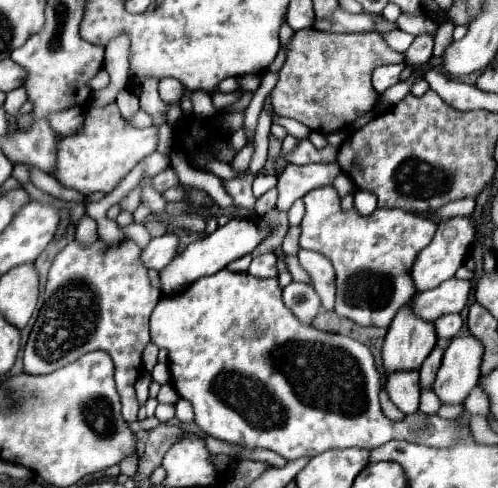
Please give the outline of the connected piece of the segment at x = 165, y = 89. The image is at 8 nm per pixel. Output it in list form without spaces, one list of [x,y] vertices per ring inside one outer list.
[[[170,78],[160,80],[160,98],[162,98],[166,104],[170,104],[170,102],[178,104],[182,92],[184,92],[184,86],[182,86],[178,80],[170,80]]]

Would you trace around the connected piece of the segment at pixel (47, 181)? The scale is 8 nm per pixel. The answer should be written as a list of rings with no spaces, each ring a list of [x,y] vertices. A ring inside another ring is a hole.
[[[28,166],[30,168],[30,180],[36,188],[52,194],[54,198],[60,198],[60,200],[84,200],[82,194],[78,194],[76,190],[68,190],[68,188],[62,188],[50,174],[42,172],[40,168],[34,168],[34,166]]]

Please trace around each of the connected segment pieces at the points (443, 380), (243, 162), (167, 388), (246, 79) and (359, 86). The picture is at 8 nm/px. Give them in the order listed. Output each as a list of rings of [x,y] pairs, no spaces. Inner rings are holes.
[[[456,336],[444,352],[434,392],[444,404],[462,404],[480,380],[482,342],[472,336]]]
[[[252,144],[244,146],[244,148],[242,148],[242,150],[240,150],[240,152],[234,156],[234,160],[230,162],[232,170],[234,170],[234,172],[244,172],[244,170],[248,168],[248,164],[250,164],[252,152],[254,152],[254,146],[252,146]]]
[[[171,383],[161,385],[157,400],[159,403],[172,405],[178,402],[178,394]]]
[[[250,74],[250,76],[238,76],[236,80],[238,80],[238,84],[240,84],[240,90],[256,92],[258,86],[260,86],[260,76],[254,76],[254,74]]]
[[[314,28],[296,30],[286,44],[286,62],[272,90],[272,106],[276,114],[294,118],[314,132],[330,134],[342,130],[374,108],[378,94],[370,84],[372,70],[402,62],[402,58],[404,56],[394,52],[378,32],[338,34]]]

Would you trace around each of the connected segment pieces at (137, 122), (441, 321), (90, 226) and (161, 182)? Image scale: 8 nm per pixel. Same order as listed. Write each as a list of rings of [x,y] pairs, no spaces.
[[[139,109],[127,123],[135,128],[147,128],[153,125],[153,119],[144,110]]]
[[[446,314],[434,322],[436,332],[440,338],[454,338],[458,330],[462,328],[462,318],[460,314]]]
[[[86,216],[84,220],[80,220],[78,228],[76,228],[76,240],[82,244],[82,246],[90,246],[90,242],[94,242],[96,238],[96,222]]]
[[[172,168],[156,174],[156,176],[152,178],[152,182],[154,182],[156,190],[168,190],[168,188],[174,188],[174,186],[180,184],[180,182],[178,182],[178,176],[176,176],[176,172],[174,172]]]

